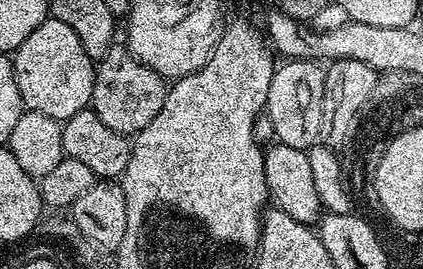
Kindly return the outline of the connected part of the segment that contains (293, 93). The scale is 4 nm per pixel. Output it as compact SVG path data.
M286 59L275 68L264 113L272 119L274 136L281 144L305 150L319 144L324 115L325 78L325 68L316 61Z

